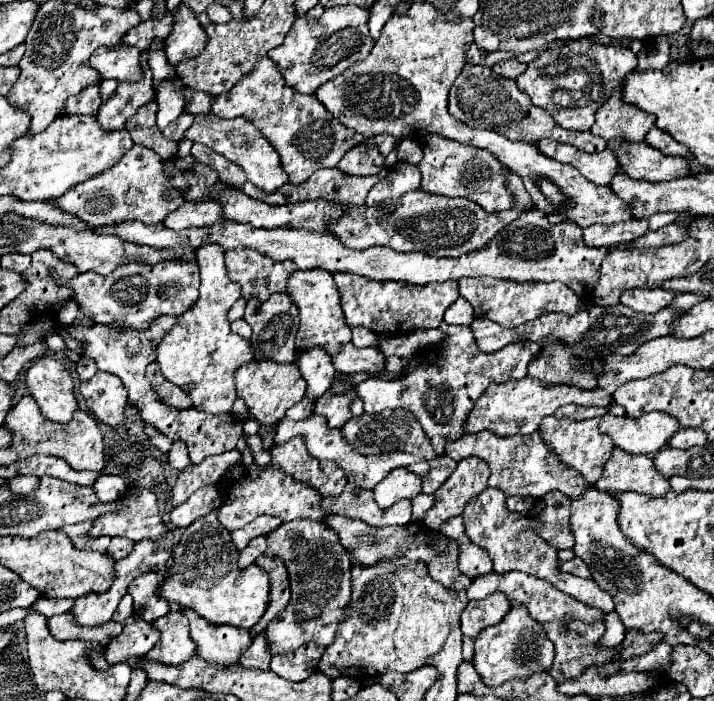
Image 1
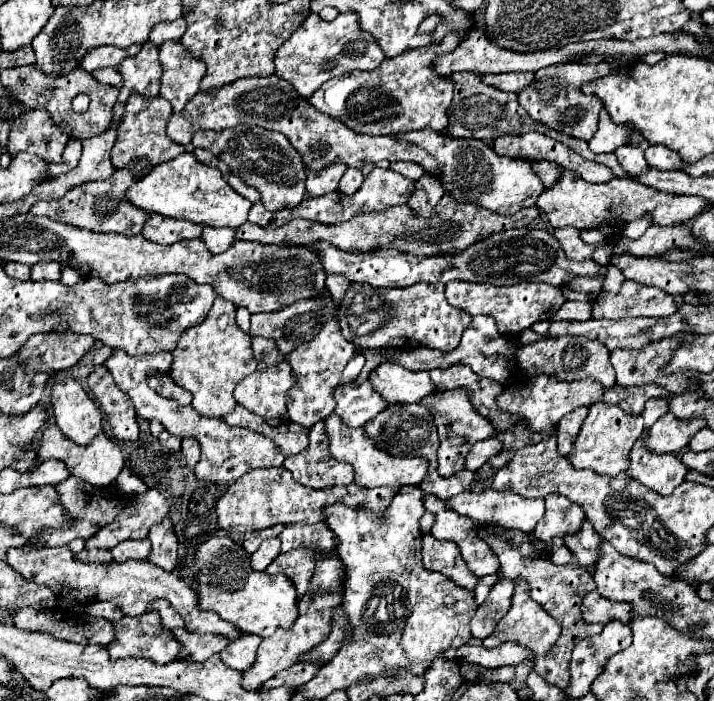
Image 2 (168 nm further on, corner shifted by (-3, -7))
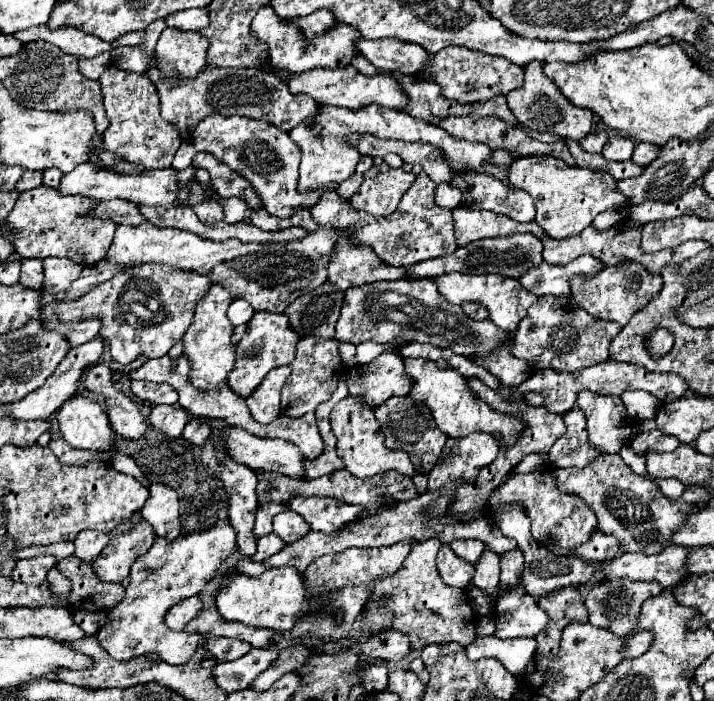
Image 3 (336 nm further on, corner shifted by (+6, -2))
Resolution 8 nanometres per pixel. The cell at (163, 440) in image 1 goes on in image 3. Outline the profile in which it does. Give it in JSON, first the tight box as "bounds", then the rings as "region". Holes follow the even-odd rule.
{"bounds":[148,403,188,437],"region":[[[178,403],[176,405],[156,405],[148,417],[148,425],[160,433],[166,433],[168,437],[180,437],[186,423],[188,423],[186,411]]]}

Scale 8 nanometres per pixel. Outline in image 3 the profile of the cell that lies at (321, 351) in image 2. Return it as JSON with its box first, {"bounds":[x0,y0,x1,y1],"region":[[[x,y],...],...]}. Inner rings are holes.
{"bounds":[282,337,342,417],"region":[[[302,337],[296,347],[296,359],[290,363],[290,377],[282,387],[282,415],[302,417],[308,411],[314,411],[316,405],[328,401],[336,391],[336,385],[342,377],[342,361],[336,339],[324,337]]]}

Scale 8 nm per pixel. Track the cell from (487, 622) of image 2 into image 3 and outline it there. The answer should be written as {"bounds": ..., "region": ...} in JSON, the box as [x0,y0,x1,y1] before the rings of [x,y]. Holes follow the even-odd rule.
{"bounds":[472,551,500,597],"region":[[[484,551],[484,557],[474,565],[476,573],[472,577],[472,583],[482,589],[488,597],[492,597],[500,585],[498,577],[500,577],[500,557],[496,557],[496,553],[492,551]]]}

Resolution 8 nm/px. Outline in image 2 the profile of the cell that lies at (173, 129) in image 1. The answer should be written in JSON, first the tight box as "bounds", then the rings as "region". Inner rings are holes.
{"bounds":[167,74,437,176],"region":[[[275,74],[265,78],[237,80],[213,94],[197,92],[193,100],[187,102],[185,110],[181,110],[181,114],[173,114],[169,118],[167,134],[171,140],[187,146],[193,134],[201,128],[225,130],[237,124],[255,124],[285,134],[289,142],[297,146],[297,152],[301,154],[305,168],[311,170],[321,170],[323,166],[331,166],[337,162],[343,162],[351,168],[363,168],[365,164],[381,162],[381,160],[387,162],[411,160],[421,164],[427,174],[437,176],[437,162],[433,162],[433,156],[429,152],[405,140],[393,140],[389,136],[367,136],[349,130],[343,122],[337,122],[337,118],[329,118],[327,114],[321,114],[315,106],[311,106],[305,98],[301,98],[297,90],[289,86],[289,82],[277,78]]]}

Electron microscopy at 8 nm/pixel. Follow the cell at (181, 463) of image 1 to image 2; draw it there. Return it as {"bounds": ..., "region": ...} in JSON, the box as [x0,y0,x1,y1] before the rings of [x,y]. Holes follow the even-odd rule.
{"bounds":[181,438,201,468],"region":[[[185,438],[181,452],[183,452],[185,460],[187,460],[187,466],[189,466],[189,468],[195,468],[195,464],[199,462],[199,456],[201,456],[201,446],[199,446],[199,442],[195,442],[195,438]]]}

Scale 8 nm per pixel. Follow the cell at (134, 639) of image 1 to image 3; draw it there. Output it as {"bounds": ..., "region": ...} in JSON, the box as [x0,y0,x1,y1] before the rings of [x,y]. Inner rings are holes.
{"bounds":[96,521,236,665],"region":[[[220,521],[208,531],[194,531],[178,535],[174,541],[164,541],[156,537],[154,545],[144,557],[140,557],[130,567],[130,585],[126,595],[112,613],[108,613],[106,623],[96,633],[96,639],[110,657],[126,661],[138,655],[154,653],[160,661],[170,665],[182,665],[192,657],[196,647],[202,643],[198,633],[174,633],[164,623],[164,613],[178,601],[198,595],[208,579],[214,577],[220,563],[230,557],[236,549],[236,531],[228,521]]]}

